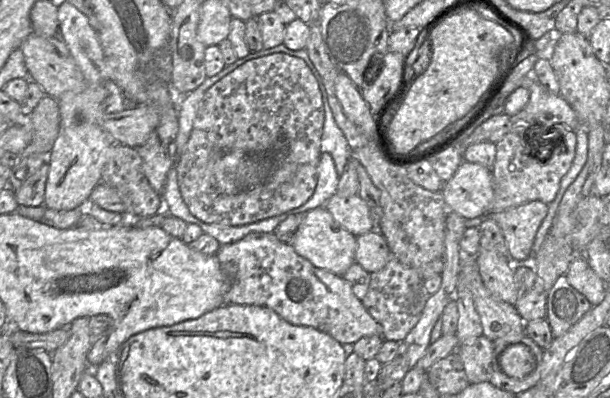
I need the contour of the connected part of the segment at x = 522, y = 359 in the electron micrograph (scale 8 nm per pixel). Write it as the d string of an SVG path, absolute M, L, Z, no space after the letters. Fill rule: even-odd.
M522 343L507 346L499 356L501 371L508 377L523 379L534 369L534 354Z

